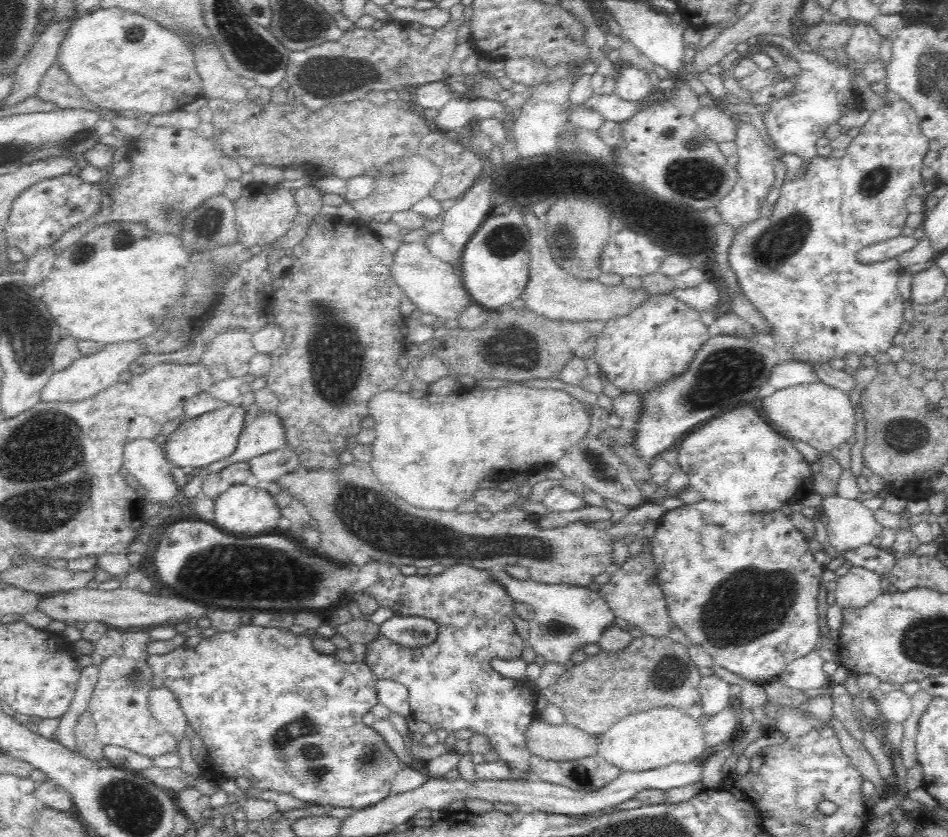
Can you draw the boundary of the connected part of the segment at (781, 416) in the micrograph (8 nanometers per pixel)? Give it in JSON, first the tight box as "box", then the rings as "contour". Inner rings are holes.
{"box":[758,381,855,454],"contour":[[[814,381],[778,390],[758,401],[763,418],[783,437],[798,439],[818,451],[831,454],[838,446],[850,443],[855,436],[855,405],[849,394],[822,381]]]}

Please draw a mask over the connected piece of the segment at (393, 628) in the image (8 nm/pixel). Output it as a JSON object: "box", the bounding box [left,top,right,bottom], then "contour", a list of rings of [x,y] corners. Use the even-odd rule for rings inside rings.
{"box":[379,615,437,648],"contour":[[[394,615],[379,626],[379,634],[406,648],[422,648],[436,640],[437,626],[429,618]]]}

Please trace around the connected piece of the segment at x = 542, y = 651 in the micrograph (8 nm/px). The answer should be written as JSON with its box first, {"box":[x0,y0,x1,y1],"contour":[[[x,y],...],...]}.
{"box":[489,569,615,664],"contour":[[[504,569],[490,570],[489,577],[506,591],[506,594],[513,602],[523,602],[532,607],[534,611],[534,619],[528,621],[529,624],[529,639],[526,644],[532,646],[536,655],[544,656],[547,661],[564,664],[570,659],[571,654],[580,648],[583,648],[588,642],[597,642],[600,636],[600,631],[608,628],[612,624],[615,614],[610,608],[606,599],[597,592],[596,587],[583,587],[560,584],[544,584],[533,581],[532,579],[520,580],[512,577]]]}

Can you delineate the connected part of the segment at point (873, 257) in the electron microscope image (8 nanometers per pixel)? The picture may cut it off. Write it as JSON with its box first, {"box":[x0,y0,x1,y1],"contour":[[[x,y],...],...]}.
{"box":[857,235,917,264],"contour":[[[898,235],[887,241],[875,242],[870,246],[863,246],[857,252],[862,264],[894,260],[902,252],[910,250],[917,243],[913,235]]]}

